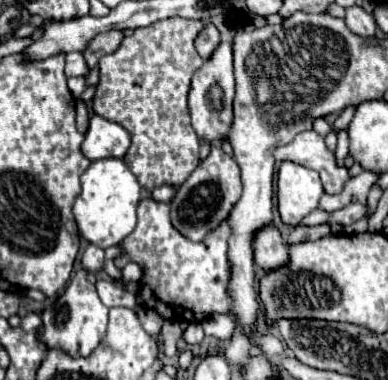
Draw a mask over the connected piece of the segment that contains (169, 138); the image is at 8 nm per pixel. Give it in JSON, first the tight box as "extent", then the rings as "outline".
{"extent":[93,17,203,191],"outline":[[[169,17],[149,27],[135,29],[133,35],[123,39],[121,47],[113,55],[105,55],[99,59],[101,77],[97,93],[93,97],[93,111],[109,121],[123,125],[131,133],[131,147],[123,159],[129,165],[129,169],[137,175],[141,187],[145,187],[147,191],[163,183],[181,185],[199,163],[199,137],[191,127],[187,111],[189,79],[193,71],[199,69],[203,63],[203,59],[197,55],[193,47],[197,31],[201,31],[201,21]]]}

